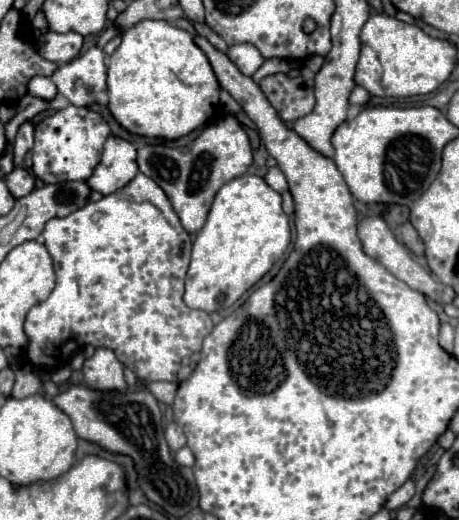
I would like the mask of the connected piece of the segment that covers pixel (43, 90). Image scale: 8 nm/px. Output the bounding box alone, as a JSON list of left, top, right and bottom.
[28,76,58,102]

